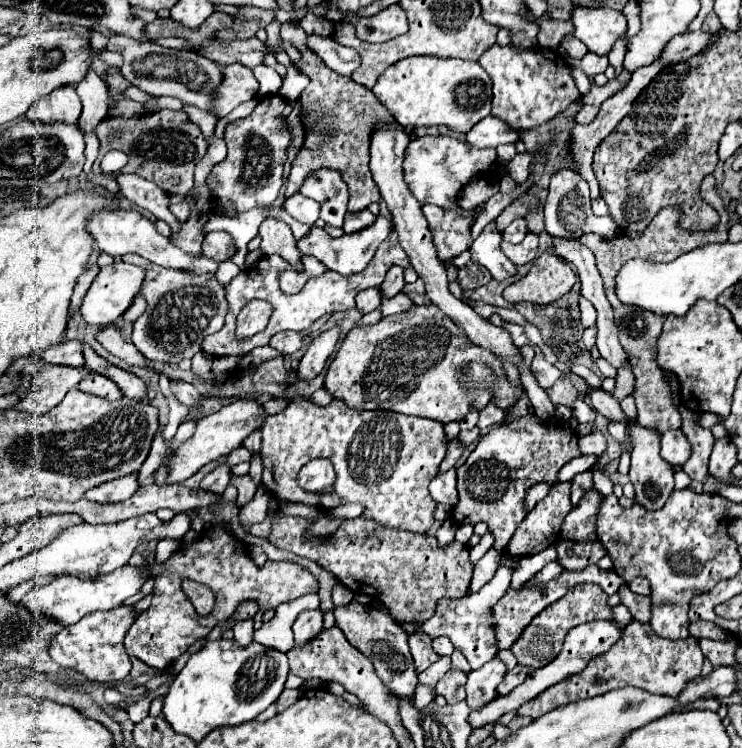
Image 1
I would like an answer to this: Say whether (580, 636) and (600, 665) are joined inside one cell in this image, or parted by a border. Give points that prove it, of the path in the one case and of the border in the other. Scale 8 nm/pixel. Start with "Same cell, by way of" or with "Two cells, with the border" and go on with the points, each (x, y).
Two cells, with the border (550, 688), (564, 680), (564, 678), (581, 672), (581, 669), (584, 669), (594, 656), (607, 652), (622, 637), (623, 629)

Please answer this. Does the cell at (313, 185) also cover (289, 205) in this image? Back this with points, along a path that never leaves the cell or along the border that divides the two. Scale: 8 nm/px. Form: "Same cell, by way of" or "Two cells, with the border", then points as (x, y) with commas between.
Two cells, with the border (297, 193), (300, 193), (302, 194), (302, 196), (306, 196), (306, 198), (311, 198), (312, 200), (318, 202), (320, 207), (319, 217)

